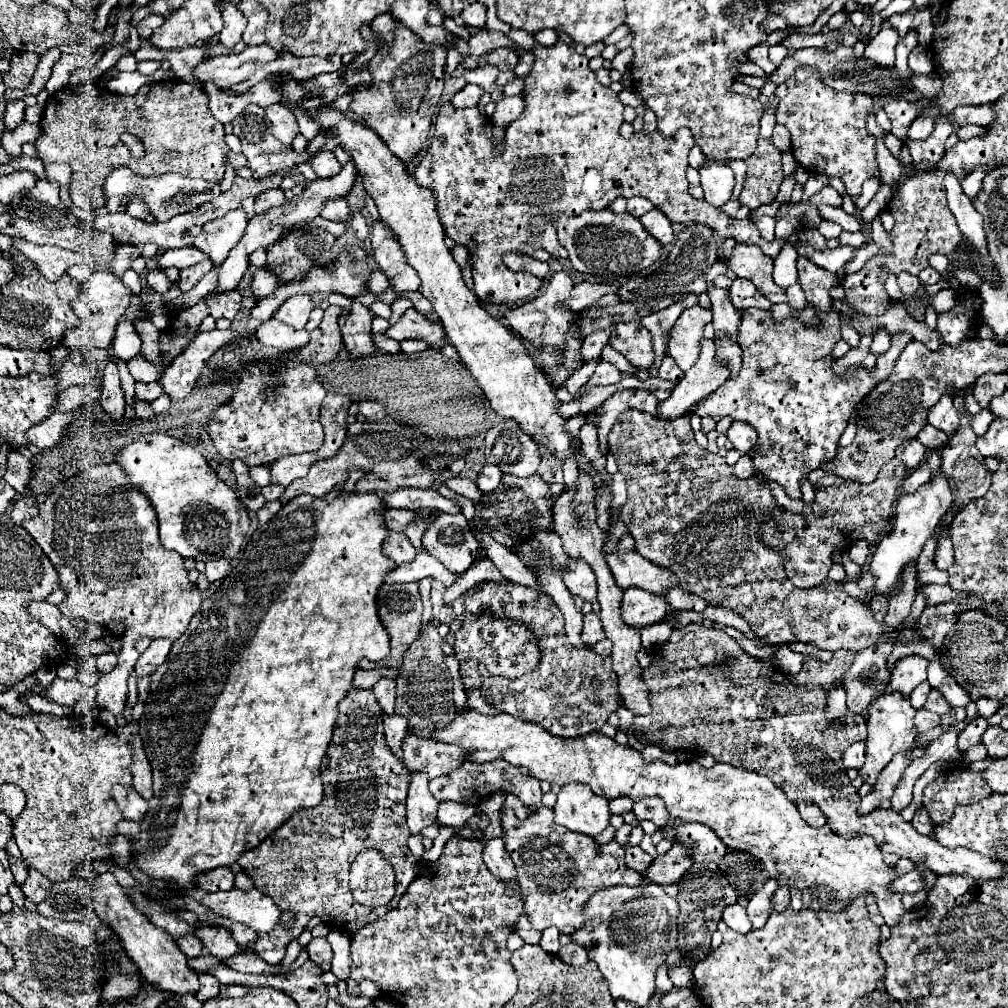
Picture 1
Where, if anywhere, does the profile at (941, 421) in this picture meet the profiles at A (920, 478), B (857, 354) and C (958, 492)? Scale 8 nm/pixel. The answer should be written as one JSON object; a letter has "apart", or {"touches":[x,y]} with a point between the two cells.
{"A":"apart","B":"apart","C":{"touches":[959,424]}}

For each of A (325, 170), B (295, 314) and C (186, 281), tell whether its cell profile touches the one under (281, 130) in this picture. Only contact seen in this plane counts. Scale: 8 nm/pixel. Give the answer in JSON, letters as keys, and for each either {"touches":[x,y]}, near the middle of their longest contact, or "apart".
{"A":"apart","B":"apart","C":"apart"}

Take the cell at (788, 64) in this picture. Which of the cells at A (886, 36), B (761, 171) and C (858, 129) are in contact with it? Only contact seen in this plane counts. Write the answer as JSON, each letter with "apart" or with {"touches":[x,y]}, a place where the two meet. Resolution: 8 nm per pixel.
{"A":{"touches":[877,65]},"B":"apart","C":{"touches":[828,84]}}

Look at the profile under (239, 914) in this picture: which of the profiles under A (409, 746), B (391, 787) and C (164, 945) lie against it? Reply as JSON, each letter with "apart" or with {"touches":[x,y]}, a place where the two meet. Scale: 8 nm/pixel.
{"A":"apart","B":{"touches":[269,896]},"C":"apart"}

